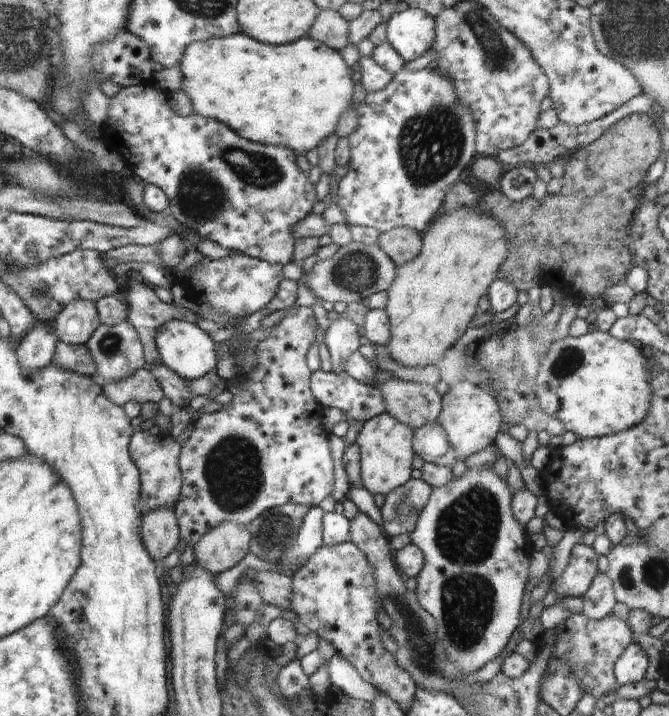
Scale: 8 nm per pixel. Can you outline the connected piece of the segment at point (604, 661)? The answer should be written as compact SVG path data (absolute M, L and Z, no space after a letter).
M584 614L570 615L554 630L556 641L552 658L563 661L571 667L571 674L583 686L583 695L592 695L595 699L609 693L615 693L618 685L614 666L624 650L635 640L627 622L610 614L602 619L591 620Z

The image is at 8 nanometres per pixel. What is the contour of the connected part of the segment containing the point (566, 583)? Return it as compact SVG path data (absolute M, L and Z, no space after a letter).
M583 543L576 544L572 548L570 561L564 572L552 580L554 592L560 599L566 597L583 598L591 586L592 580L596 577L598 570L598 554L591 546Z

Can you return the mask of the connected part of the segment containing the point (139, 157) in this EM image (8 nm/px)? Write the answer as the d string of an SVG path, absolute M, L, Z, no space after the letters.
M152 82L134 87L122 87L120 92L110 99L111 105L108 112L108 122L110 122L110 128L116 132L116 138L122 140L122 145L118 146L120 155L128 156L128 154L130 154L130 160L126 161L130 162L130 166L132 166L130 175L138 179L139 182L143 182L146 185L155 185L157 188L160 188L166 194L169 201L168 213L170 213L177 222L185 225L188 229L193 229L198 236L216 242L221 248L243 253L257 260L264 260L271 264L280 264L283 266L292 262L294 246L297 240L292 236L292 228L295 228L296 224L310 213L317 198L315 178L311 176L311 174L302 173L298 169L296 163L297 154L288 148L262 145L251 141L248 142L248 140L244 140L242 136L238 136L230 126L216 119L202 117L196 112L187 116L181 116L170 108L168 93L165 93L158 87L156 88Z

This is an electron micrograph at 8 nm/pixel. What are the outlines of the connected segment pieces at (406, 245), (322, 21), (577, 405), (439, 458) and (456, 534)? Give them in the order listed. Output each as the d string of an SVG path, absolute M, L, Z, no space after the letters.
M399 227L380 233L378 246L396 266L400 266L420 255L423 246L421 238L421 234Z
M320 9L307 37L339 51L350 44L349 22L338 11Z
M595 327L584 336L566 336L554 342L540 362L538 405L580 439L626 431L638 425L650 409L649 355L643 347L616 339L608 331L598 331Z
M437 421L413 430L413 452L425 463L452 468L457 457L451 448L444 428Z
M492 467L482 469L470 469L462 477L454 477L444 487L432 487L427 506L422 510L415 530L410 535L412 543L420 548L425 562L423 570L418 574L418 583L415 594L420 605L434 618L437 623L436 637L440 641L442 654L446 654L450 661L453 661L463 672L471 674L474 671L483 669L484 665L493 658L496 658L510 641L515 630L521 625L520 613L526 584L529 580L529 567L532 554L532 546L526 542L526 526L522 525L514 517L512 509L513 492L508 484L496 474Z

